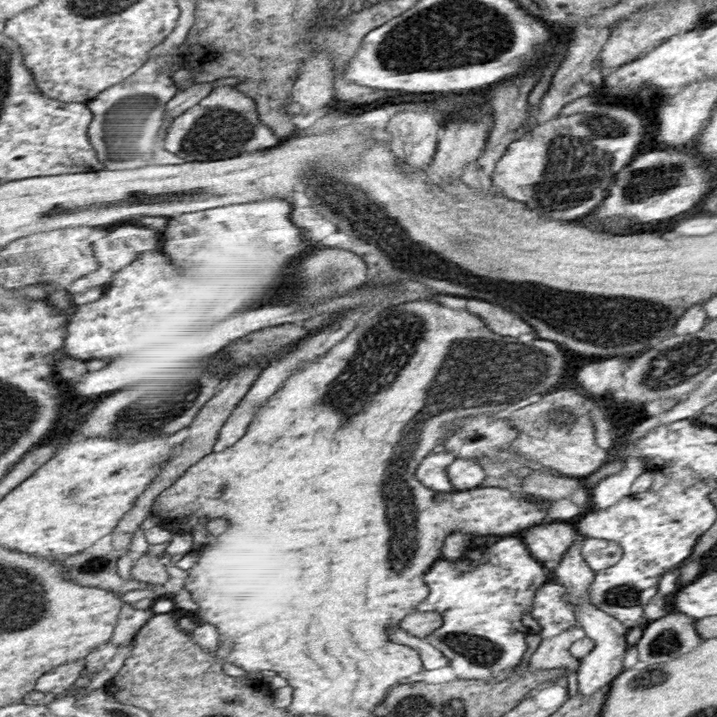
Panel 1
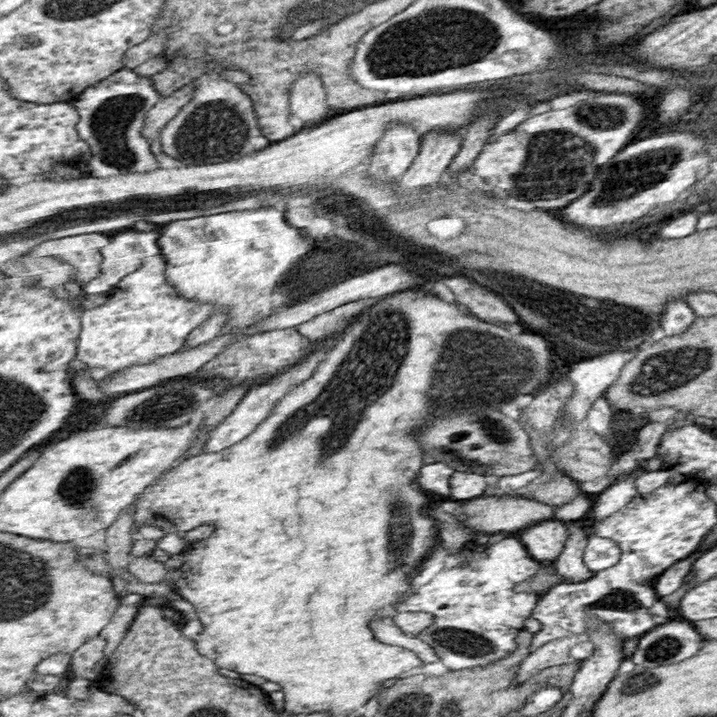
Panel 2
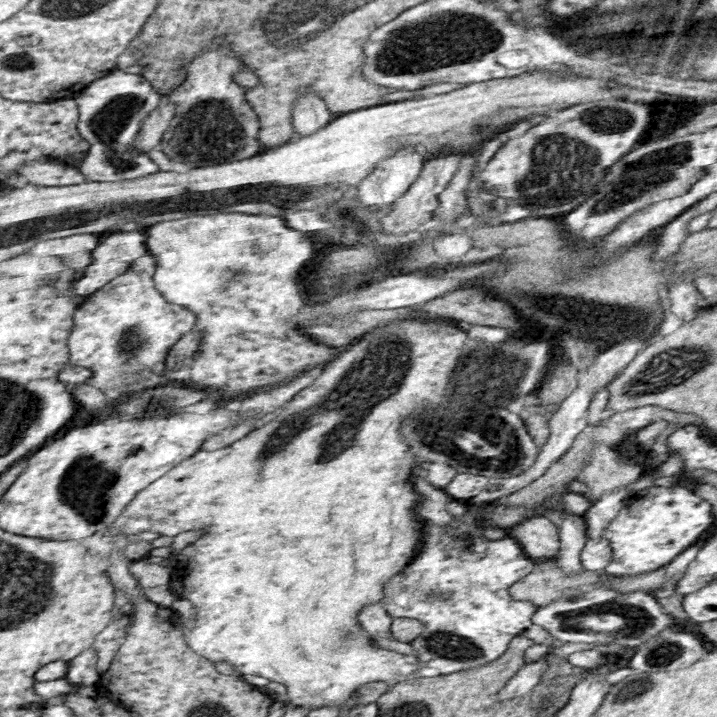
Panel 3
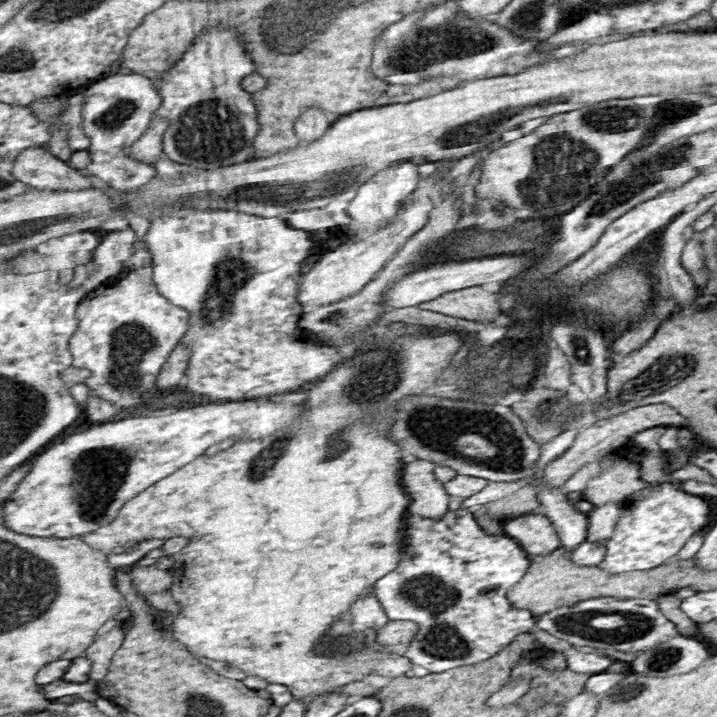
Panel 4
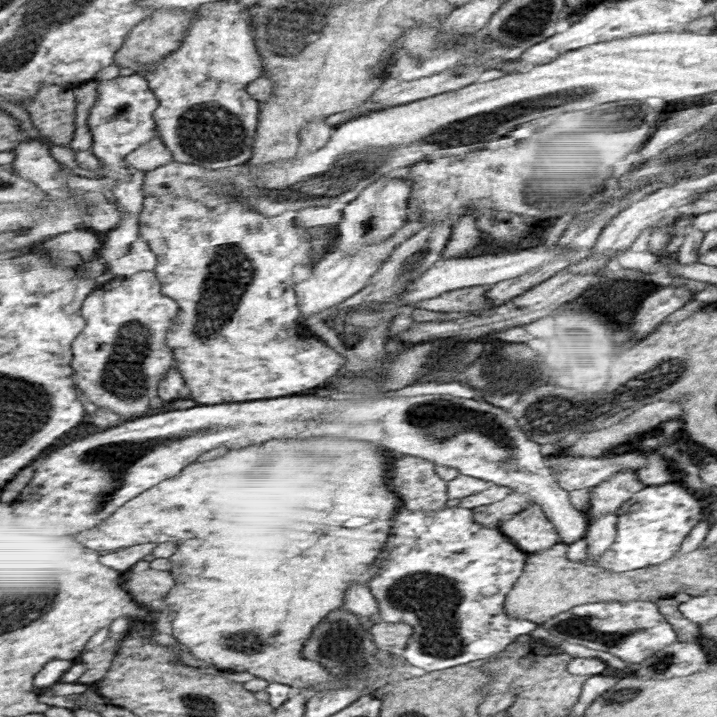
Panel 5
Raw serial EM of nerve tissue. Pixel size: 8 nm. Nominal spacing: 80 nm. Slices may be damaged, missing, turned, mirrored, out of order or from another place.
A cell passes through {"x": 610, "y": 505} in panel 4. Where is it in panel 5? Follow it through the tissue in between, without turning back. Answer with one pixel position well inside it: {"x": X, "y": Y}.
{"x": 600, "y": 534}

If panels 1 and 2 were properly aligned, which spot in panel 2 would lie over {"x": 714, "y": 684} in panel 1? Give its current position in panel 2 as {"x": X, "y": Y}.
{"x": 711, "y": 685}

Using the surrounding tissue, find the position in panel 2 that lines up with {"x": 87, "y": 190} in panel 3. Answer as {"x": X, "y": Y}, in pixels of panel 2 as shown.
{"x": 93, "y": 189}

